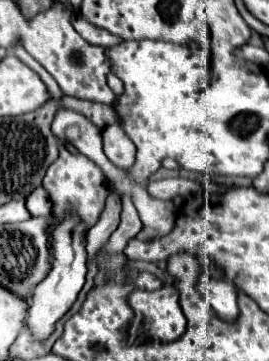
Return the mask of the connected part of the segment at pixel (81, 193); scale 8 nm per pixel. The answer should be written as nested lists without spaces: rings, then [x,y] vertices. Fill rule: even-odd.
[[[63,147],[59,149],[57,161],[51,163],[51,167],[47,169],[47,175],[43,179],[43,187],[47,189],[47,193],[53,201],[51,225],[57,223],[61,217],[65,217],[67,211],[77,213],[87,227],[95,225],[103,207],[105,207],[105,199],[109,195],[109,185],[107,185],[105,175],[101,173],[101,169],[97,165],[93,165],[93,161],[89,161],[87,157],[81,157],[77,153],[69,153]]]

